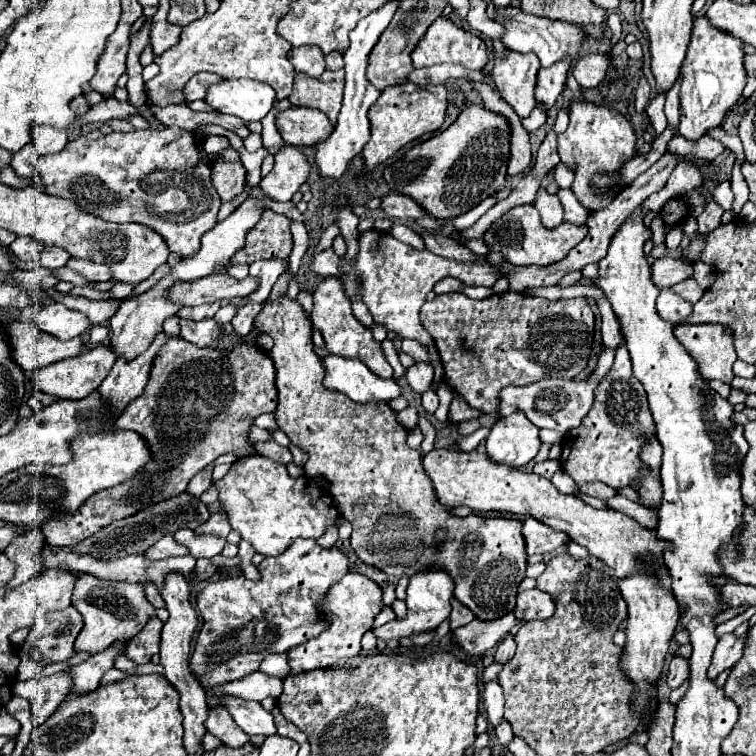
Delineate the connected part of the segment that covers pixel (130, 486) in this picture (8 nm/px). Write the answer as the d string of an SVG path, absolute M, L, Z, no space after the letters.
M180 337L166 341L158 357L154 357L144 393L124 409L114 425L114 431L136 431L150 445L150 457L154 461L142 469L146 475L94 493L78 513L50 517L42 525L46 543L52 547L74 547L110 525L110 521L130 517L158 501L184 493L190 479L222 453L236 451L240 457L254 455L256 451L248 445L246 435L260 413L274 413L276 409L278 393L274 379L276 369L272 359L256 345L242 343L232 351L220 353L190 345Z

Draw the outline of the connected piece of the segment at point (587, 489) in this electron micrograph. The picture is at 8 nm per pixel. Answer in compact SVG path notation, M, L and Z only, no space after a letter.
M589 482L579 487L580 491L588 496L606 500L616 495L614 488L605 485L602 482Z

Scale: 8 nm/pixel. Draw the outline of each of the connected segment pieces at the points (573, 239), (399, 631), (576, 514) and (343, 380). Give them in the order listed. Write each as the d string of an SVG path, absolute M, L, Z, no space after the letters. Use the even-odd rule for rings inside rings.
M534 205L514 207L506 217L510 217L510 221L502 219L502 221L494 223L492 229L484 235L484 241L488 243L490 251L502 253L514 265L552 265L552 263L560 261L562 257L566 257L568 251L574 249L574 245L578 245L588 233L586 225L574 225L568 221L560 223L556 229L546 229L542 225L538 209ZM506 223L510 223L510 225L506 225Z
M424 571L418 573L410 579L408 583L408 597L406 597L406 617L404 619L394 619L382 627L372 629L372 633L378 639L402 639L402 637L412 637L414 633L424 633L424 631L434 631L444 619L450 615L450 599L454 591L454 581L446 571Z
M434 449L424 457L424 469L434 481L436 495L440 503L448 509L466 505L472 511L498 511L498 513L514 513L514 515L530 515L554 531L562 531L570 535L578 545L586 547L590 555L602 559L608 567L616 571L616 577L624 579L632 573L638 573L638 555L650 551L662 561L664 543L656 537L654 531L640 527L634 519L612 511L612 509L594 509L580 501L574 495L560 493L548 479L524 473L520 469L512 469L506 465L498 465L486 457L486 453L470 451L462 453L456 449Z
M326 355L322 363L326 371L324 387L340 391L352 401L388 401L402 395L402 387L394 379L382 379L374 375L362 361L342 355Z

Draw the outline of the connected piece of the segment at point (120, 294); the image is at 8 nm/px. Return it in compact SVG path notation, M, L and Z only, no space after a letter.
M114 281L111 292L115 299L122 300L122 298L126 298L132 294L134 288L135 285Z

